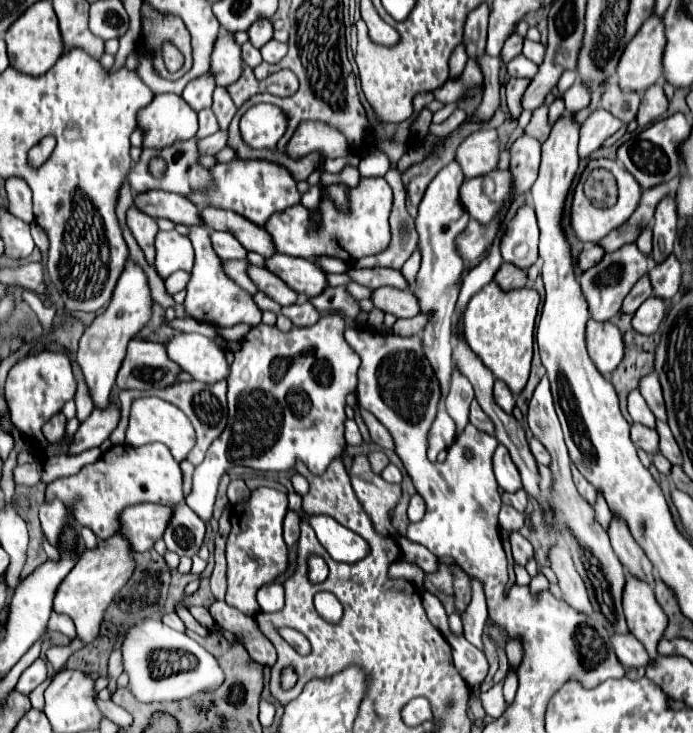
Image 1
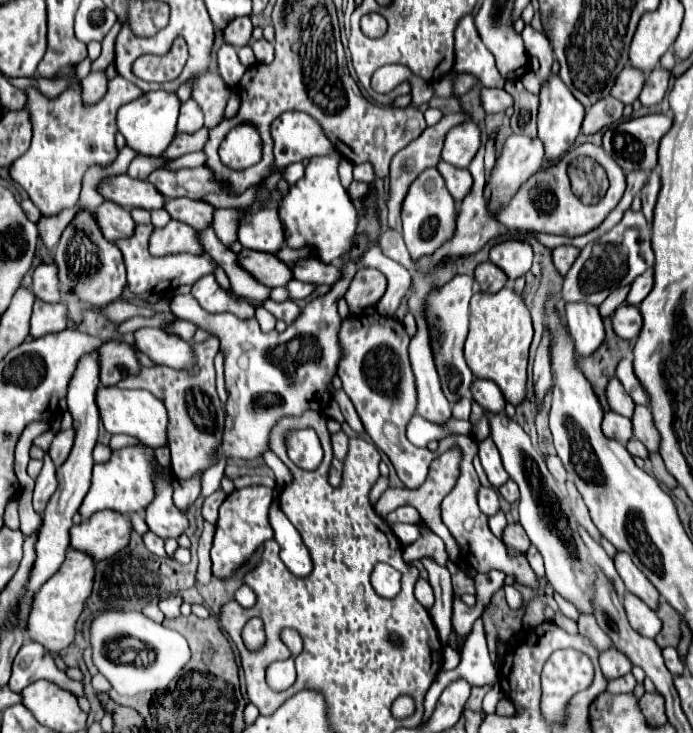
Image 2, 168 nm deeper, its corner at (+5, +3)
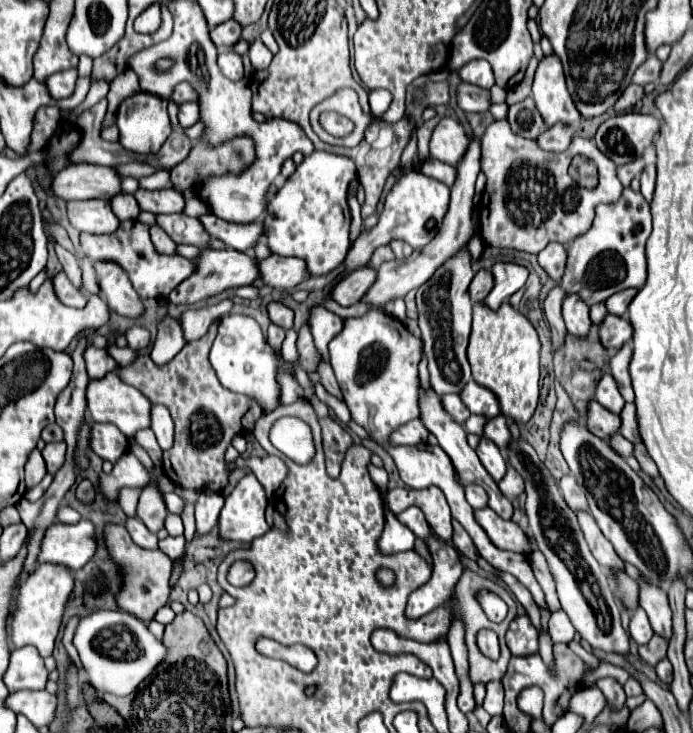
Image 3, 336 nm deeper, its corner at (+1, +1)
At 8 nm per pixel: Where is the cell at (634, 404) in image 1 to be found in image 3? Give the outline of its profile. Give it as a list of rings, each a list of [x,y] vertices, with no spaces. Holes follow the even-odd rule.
[[[604,374],[604,378],[600,378],[598,386],[596,386],[596,400],[610,412],[620,414],[620,410],[624,408],[624,398],[618,392],[616,380],[612,378],[612,374]]]

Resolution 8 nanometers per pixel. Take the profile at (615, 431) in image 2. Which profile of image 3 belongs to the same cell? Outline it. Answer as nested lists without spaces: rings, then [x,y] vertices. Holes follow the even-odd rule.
[[[596,400],[588,402],[588,412],[586,412],[586,426],[588,430],[602,438],[608,440],[614,432],[618,432],[620,428],[620,418],[608,410],[604,410]]]

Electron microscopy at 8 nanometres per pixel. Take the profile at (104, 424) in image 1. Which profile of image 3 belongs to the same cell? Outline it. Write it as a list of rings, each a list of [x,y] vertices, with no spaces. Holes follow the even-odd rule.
[[[64,442],[46,444],[46,448],[42,450],[42,456],[44,456],[44,462],[46,462],[46,472],[48,474],[54,474],[64,464],[64,454],[66,454],[66,444]]]

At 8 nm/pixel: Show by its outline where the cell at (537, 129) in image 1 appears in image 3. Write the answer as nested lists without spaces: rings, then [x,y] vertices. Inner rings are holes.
[[[530,96],[526,100],[510,106],[508,122],[510,122],[512,130],[522,138],[538,138],[548,128]]]

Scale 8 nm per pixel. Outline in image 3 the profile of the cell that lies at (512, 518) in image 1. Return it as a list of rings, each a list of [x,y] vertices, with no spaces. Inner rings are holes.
[[[468,484],[466,488],[466,500],[472,508],[484,508],[488,504],[488,496],[484,494],[484,488],[482,486],[476,486],[476,484]]]

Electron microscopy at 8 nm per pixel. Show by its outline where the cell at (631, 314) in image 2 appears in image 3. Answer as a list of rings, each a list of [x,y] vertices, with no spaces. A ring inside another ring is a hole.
[[[608,314],[608,316],[602,320],[602,324],[600,324],[598,336],[600,336],[600,342],[602,342],[608,350],[610,350],[610,348],[620,348],[620,346],[624,346],[624,342],[628,342],[628,340],[632,338],[632,326],[630,326],[628,320]]]

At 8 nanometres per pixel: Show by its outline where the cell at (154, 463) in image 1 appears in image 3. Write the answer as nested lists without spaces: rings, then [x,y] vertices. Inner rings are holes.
[[[126,452],[114,464],[110,474],[100,474],[100,486],[108,500],[116,500],[118,490],[124,486],[142,488],[148,482],[150,482],[150,472],[144,468],[144,464],[132,452]]]

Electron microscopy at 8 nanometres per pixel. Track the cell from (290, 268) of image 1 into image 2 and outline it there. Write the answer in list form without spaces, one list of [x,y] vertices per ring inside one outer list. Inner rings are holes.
[[[242,250],[238,254],[242,268],[246,268],[256,280],[266,284],[268,288],[276,286],[286,286],[294,276],[292,270],[286,262],[282,262],[276,254],[268,252],[252,252],[252,250]]]

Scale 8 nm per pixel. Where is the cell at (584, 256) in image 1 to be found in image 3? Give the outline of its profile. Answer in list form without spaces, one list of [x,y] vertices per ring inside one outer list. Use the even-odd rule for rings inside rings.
[[[550,242],[542,252],[538,252],[538,264],[546,270],[546,274],[560,282],[566,266],[566,248],[562,244]]]

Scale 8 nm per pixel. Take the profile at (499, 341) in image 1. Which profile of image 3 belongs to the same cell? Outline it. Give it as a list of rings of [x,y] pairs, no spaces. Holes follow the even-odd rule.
[[[508,302],[496,312],[484,304],[476,304],[468,360],[472,366],[472,378],[498,398],[502,416],[516,424],[526,424],[536,410],[540,390],[540,340],[534,326]]]

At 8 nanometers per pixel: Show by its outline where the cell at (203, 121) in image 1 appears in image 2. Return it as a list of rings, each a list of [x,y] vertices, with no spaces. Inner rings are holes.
[[[188,100],[180,108],[180,118],[178,118],[178,132],[192,134],[204,126],[204,118],[200,112],[200,106],[194,100]]]

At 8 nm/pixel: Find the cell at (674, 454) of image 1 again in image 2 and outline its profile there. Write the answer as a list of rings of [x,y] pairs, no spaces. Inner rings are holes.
[[[636,406],[632,416],[633,437],[640,440],[650,452],[660,450],[660,432],[652,424],[652,410],[648,406]]]

